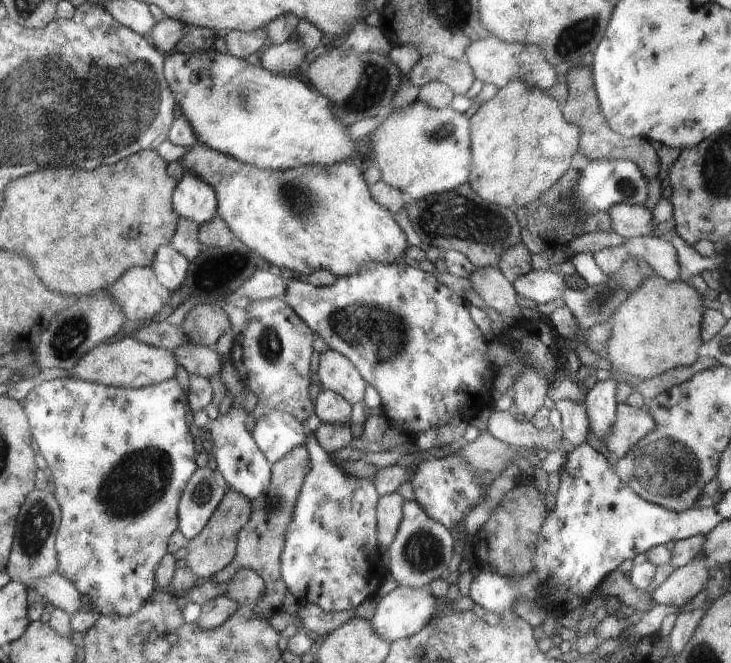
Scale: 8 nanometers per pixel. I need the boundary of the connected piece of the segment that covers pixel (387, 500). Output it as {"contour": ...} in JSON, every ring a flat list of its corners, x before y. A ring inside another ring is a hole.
{"contour":[[398,491,380,496,377,506,378,538,384,548,388,548,393,543,403,517,405,501]]}

